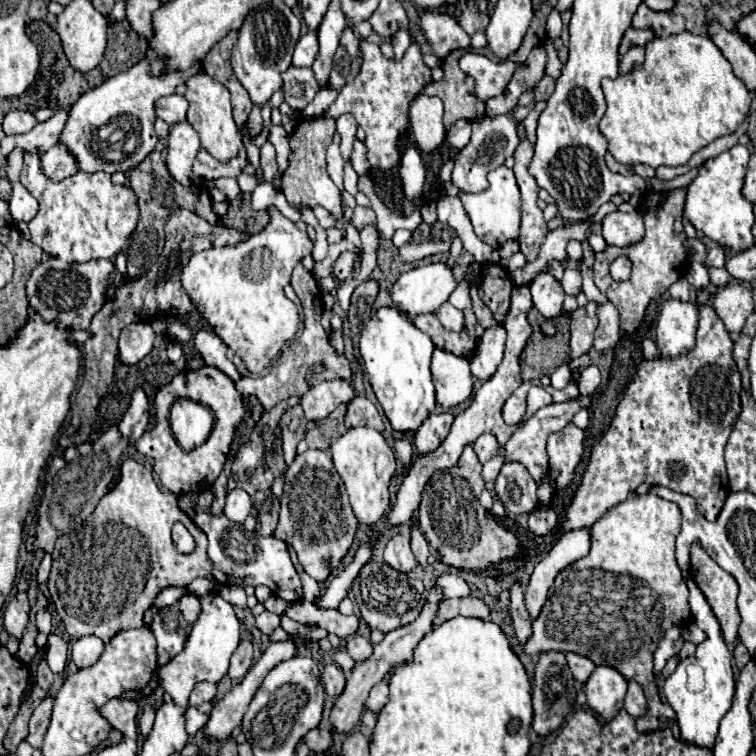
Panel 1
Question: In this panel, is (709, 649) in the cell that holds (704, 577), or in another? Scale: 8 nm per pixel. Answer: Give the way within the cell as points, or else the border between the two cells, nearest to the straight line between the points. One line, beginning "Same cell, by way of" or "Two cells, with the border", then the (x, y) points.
Two cells, with the border (691, 576), (696, 586), (700, 588), (702, 594), (706, 597), (708, 604), (710, 604), (712, 612), (714, 612), (720, 623), (724, 642), (730, 647)

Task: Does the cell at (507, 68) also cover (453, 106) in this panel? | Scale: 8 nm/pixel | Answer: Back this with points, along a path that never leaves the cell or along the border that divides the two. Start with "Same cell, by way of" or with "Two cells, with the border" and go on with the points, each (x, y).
Two cells, with the border (471, 51), (460, 58), (460, 68), (472, 76), (473, 81), (475, 81), (472, 93), (475, 99), (485, 103)

